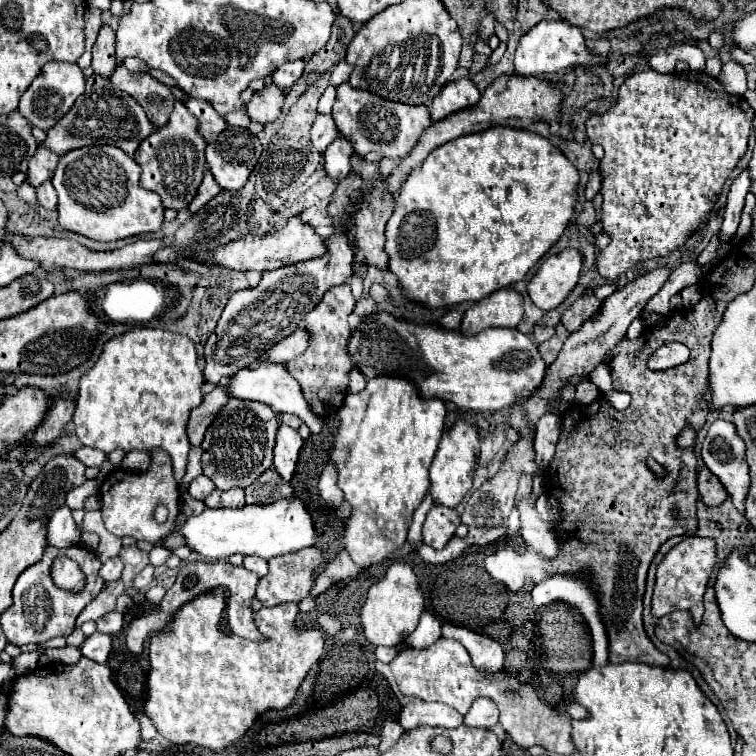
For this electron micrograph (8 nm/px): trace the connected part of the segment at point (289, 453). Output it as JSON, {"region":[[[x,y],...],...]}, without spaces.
{"region":[[[281,424],[281,426],[279,426],[277,442],[275,442],[275,452],[273,452],[273,454],[275,454],[273,466],[275,466],[275,470],[277,470],[283,478],[287,478],[287,482],[293,478],[301,444],[303,444],[303,438],[299,436],[297,430],[293,430],[293,428],[287,426],[287,424]]]}

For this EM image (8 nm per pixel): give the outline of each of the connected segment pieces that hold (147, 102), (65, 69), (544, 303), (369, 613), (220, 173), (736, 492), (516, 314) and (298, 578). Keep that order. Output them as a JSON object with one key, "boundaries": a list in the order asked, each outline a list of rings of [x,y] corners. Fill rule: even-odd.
{"boundaries":[[[[123,64],[111,76],[111,86],[131,94],[149,114],[155,126],[165,126],[173,112],[175,98],[169,86],[151,78],[147,72],[129,72]]],[[[47,62],[41,70],[41,74],[31,82],[27,92],[19,100],[19,112],[25,116],[33,126],[41,130],[49,130],[59,122],[67,110],[75,104],[75,100],[85,90],[85,76],[77,64],[65,64],[65,62]]],[[[565,248],[549,256],[527,286],[529,298],[541,310],[555,310],[577,286],[581,268],[583,256],[577,248]]],[[[393,562],[387,568],[385,578],[369,588],[367,602],[361,612],[365,638],[375,646],[397,646],[415,630],[423,608],[423,590],[415,572],[405,562]]],[[[227,128],[207,144],[207,168],[223,190],[241,190],[255,168],[259,150],[259,138],[247,128]]],[[[715,420],[707,430],[707,438],[703,442],[701,452],[703,452],[705,466],[721,480],[723,486],[727,486],[725,490],[731,494],[731,500],[733,500],[735,508],[743,514],[743,510],[745,510],[743,500],[745,500],[747,490],[749,490],[749,468],[747,468],[747,462],[745,462],[745,442],[737,436],[735,426],[727,420]]],[[[513,288],[499,290],[475,302],[463,316],[459,332],[479,334],[485,328],[515,328],[523,316],[523,298]]],[[[315,546],[299,550],[297,554],[283,554],[281,558],[271,558],[267,576],[261,578],[257,584],[257,598],[261,600],[263,606],[277,606],[283,602],[301,602],[303,598],[311,596],[311,588],[315,584],[315,570],[323,568],[325,564],[327,562],[321,550],[317,550]]]]}

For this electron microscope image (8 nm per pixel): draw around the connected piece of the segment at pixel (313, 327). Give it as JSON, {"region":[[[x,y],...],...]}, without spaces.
{"region":[[[347,284],[329,288],[325,296],[321,298],[321,302],[305,316],[305,328],[311,334],[309,348],[295,360],[287,362],[289,372],[293,374],[293,378],[297,378],[307,402],[311,404],[313,412],[319,416],[327,416],[333,410],[339,410],[345,400],[345,392],[349,384],[349,370],[353,368],[353,362],[347,350],[349,338],[351,338],[349,314],[353,312],[353,308],[355,308],[355,298]]]}

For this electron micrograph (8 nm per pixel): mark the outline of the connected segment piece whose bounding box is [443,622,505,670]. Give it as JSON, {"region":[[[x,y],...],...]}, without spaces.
{"region":[[[443,622],[443,638],[455,638],[459,640],[467,652],[471,654],[471,660],[477,668],[503,668],[505,652],[499,646],[499,642],[493,642],[489,636],[477,634],[473,630],[467,630],[463,626],[455,626],[451,622]]]}

